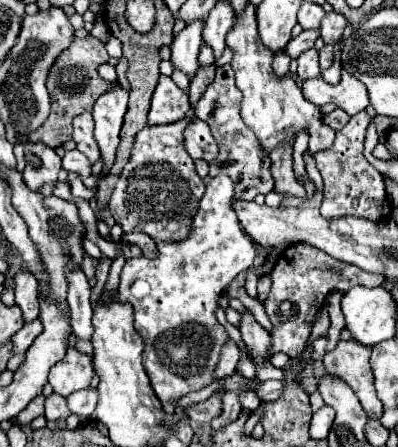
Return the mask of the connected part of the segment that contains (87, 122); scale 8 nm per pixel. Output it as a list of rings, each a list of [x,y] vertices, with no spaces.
[[[81,113],[73,121],[73,139],[77,143],[77,149],[87,155],[91,163],[99,159],[99,147],[93,139],[93,117],[91,113]]]

